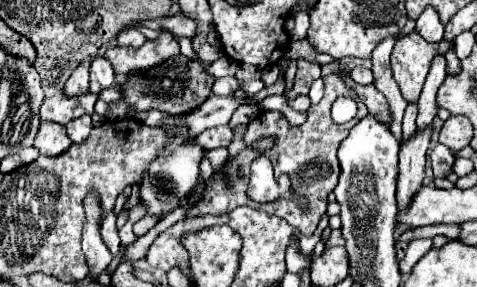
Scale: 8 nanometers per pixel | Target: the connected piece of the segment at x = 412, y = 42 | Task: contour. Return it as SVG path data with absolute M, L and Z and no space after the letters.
M418 32L396 42L392 50L392 78L406 102L418 102L434 56L446 54L448 50L450 46L430 44Z

